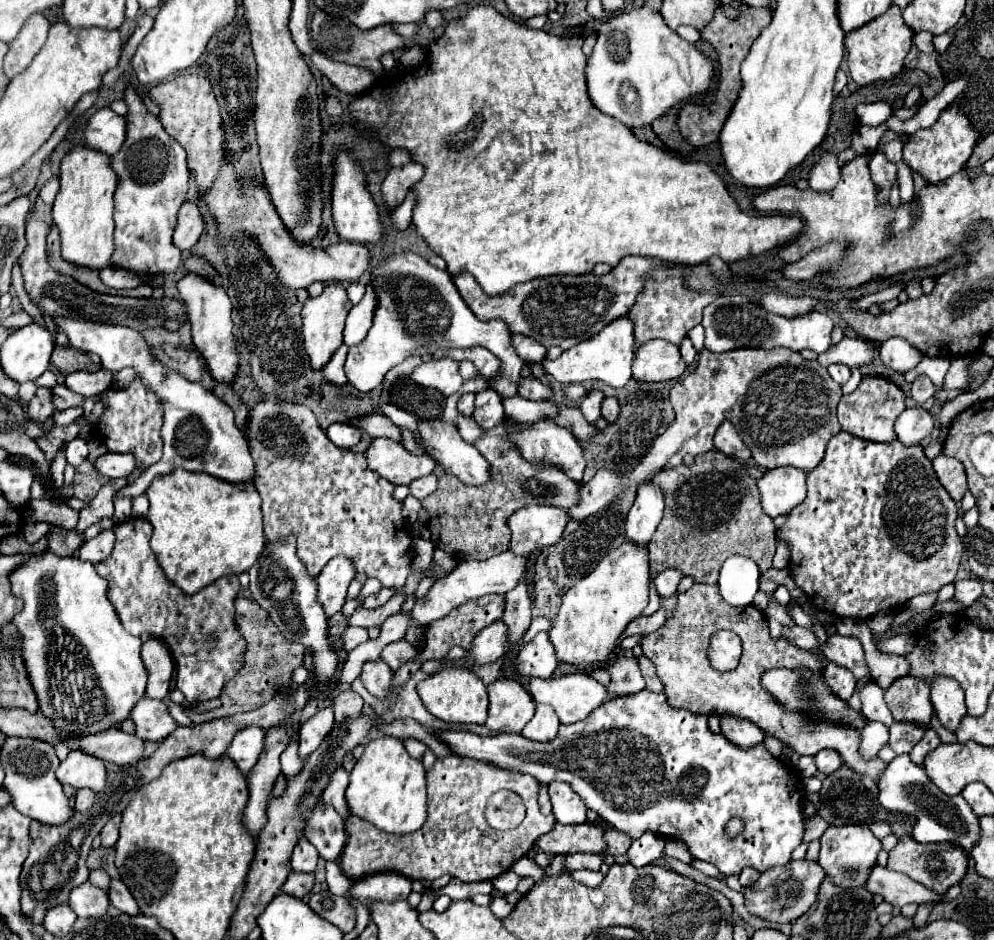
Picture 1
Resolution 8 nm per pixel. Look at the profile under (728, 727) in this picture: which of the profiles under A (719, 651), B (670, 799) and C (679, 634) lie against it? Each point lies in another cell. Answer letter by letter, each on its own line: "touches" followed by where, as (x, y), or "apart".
A: apart
B: touches (737, 743)
C: touches (744, 718)

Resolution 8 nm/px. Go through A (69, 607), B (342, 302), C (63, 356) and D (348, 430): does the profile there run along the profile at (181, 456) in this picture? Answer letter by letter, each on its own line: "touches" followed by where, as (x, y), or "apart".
A: apart
B: apart
C: touches (80, 350)
D: apart

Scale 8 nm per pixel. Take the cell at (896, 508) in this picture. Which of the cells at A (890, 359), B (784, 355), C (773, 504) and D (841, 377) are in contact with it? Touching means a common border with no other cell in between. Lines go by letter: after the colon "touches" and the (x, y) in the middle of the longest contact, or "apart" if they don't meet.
A: apart
B: touches (824, 452)
C: touches (804, 496)
D: apart

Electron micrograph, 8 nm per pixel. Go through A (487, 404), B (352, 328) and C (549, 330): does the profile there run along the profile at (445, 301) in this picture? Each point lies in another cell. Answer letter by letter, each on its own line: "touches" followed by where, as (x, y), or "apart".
A: touches (496, 391)
B: touches (373, 315)
C: touches (474, 313)

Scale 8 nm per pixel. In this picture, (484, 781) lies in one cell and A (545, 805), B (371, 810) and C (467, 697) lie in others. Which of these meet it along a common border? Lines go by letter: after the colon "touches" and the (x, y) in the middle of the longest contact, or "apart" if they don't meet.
A: touches (538, 804)
B: touches (399, 833)
C: apart

